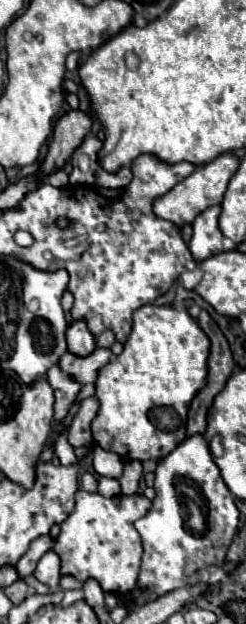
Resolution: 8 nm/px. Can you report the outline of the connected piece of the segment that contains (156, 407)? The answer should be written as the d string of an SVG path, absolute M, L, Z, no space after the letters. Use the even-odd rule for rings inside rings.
M153 303L139 307L133 313L133 331L125 343L123 353L99 371L95 383L95 397L101 403L99 413L91 425L95 443L105 451L121 455L125 461L161 461L167 457L187 437L187 411L195 393L207 383L207 357L207 335L187 311Z

